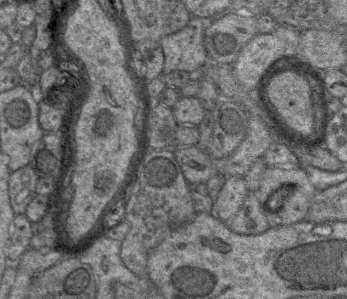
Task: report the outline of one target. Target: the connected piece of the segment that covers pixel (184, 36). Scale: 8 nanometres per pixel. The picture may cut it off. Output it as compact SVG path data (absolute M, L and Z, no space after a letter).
M191 16L188 24L181 30L163 37L159 43L163 50L162 73L175 70L199 74L207 63L204 47L204 33L207 21Z

